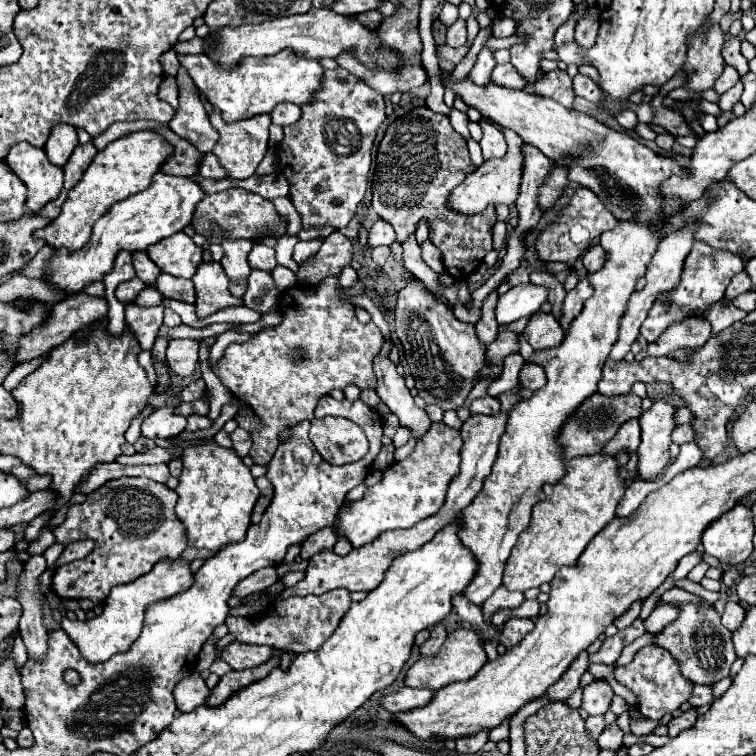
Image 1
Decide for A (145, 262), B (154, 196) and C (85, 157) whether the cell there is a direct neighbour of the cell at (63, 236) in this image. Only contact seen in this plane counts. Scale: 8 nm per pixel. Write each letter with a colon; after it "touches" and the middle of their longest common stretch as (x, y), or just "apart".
A: apart
B: touches (104, 215)
C: touches (83, 171)

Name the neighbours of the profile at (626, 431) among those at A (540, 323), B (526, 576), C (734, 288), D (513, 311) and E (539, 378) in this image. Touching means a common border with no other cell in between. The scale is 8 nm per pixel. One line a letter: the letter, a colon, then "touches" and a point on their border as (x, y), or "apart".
A: apart
B: touches (608, 454)
C: apart
D: apart
E: apart

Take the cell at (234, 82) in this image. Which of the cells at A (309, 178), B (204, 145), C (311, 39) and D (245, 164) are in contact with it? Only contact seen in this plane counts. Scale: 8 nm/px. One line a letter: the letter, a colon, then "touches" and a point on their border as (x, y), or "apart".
A: touches (317, 91)
B: touches (192, 79)
C: touches (260, 56)
D: touches (240, 120)

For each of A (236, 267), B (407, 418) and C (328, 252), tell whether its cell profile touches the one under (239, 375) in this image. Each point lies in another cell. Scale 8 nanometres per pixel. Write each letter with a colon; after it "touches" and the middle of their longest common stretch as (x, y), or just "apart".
A: apart
B: touches (373, 363)
C: touches (320, 280)

